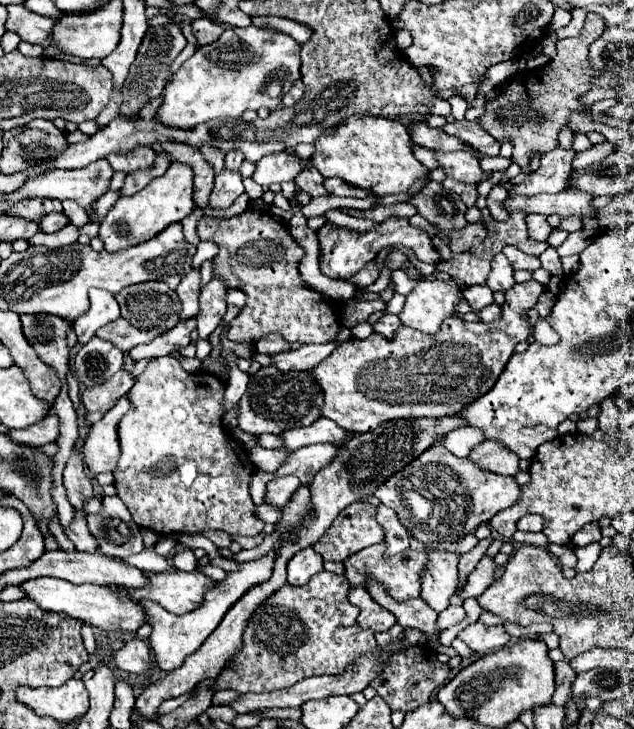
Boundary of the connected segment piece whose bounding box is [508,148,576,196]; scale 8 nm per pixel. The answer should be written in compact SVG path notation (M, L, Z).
M556 148L550 154L544 154L540 160L540 168L534 174L530 174L524 182L508 190L508 196L536 196L542 192L556 194L566 190L566 180L572 170L570 162L574 154L574 150L564 148Z

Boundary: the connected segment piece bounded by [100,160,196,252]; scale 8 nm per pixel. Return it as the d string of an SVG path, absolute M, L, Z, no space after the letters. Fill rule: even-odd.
M172 160L166 174L154 178L140 192L120 198L112 206L112 210L108 212L108 216L100 224L100 238L104 240L106 250L118 252L122 248L142 244L142 242L154 238L156 234L160 234L166 226L170 226L174 222L182 222L196 206L194 200L192 200L192 192L194 192L194 172L192 172L192 168L178 162L178 160Z

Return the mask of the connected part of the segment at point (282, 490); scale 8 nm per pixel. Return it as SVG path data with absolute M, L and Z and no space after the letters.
M282 476L282 478L274 478L268 482L266 486L266 494L264 494L264 502L276 508L282 508L286 504L286 498L290 498L290 494L294 494L294 490L298 488L298 478L294 476Z

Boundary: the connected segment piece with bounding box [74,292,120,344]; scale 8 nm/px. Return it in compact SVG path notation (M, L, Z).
M90 292L90 308L74 320L80 344L86 344L98 328L120 316L120 306L110 292Z

